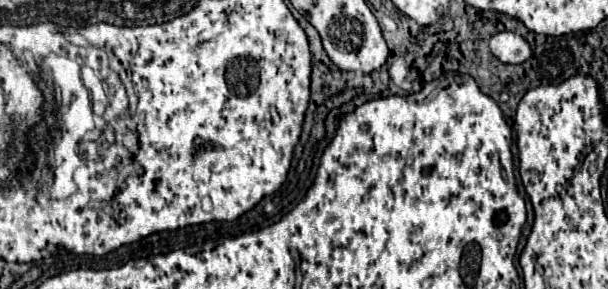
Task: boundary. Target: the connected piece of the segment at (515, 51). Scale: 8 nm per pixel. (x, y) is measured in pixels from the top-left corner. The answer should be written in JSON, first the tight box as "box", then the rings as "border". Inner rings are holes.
{"box":[490,31,532,63],"border":[[[502,31],[490,37],[490,51],[494,57],[498,57],[502,63],[524,63],[530,55],[532,49],[526,43],[524,37],[512,33],[512,31]]]}

